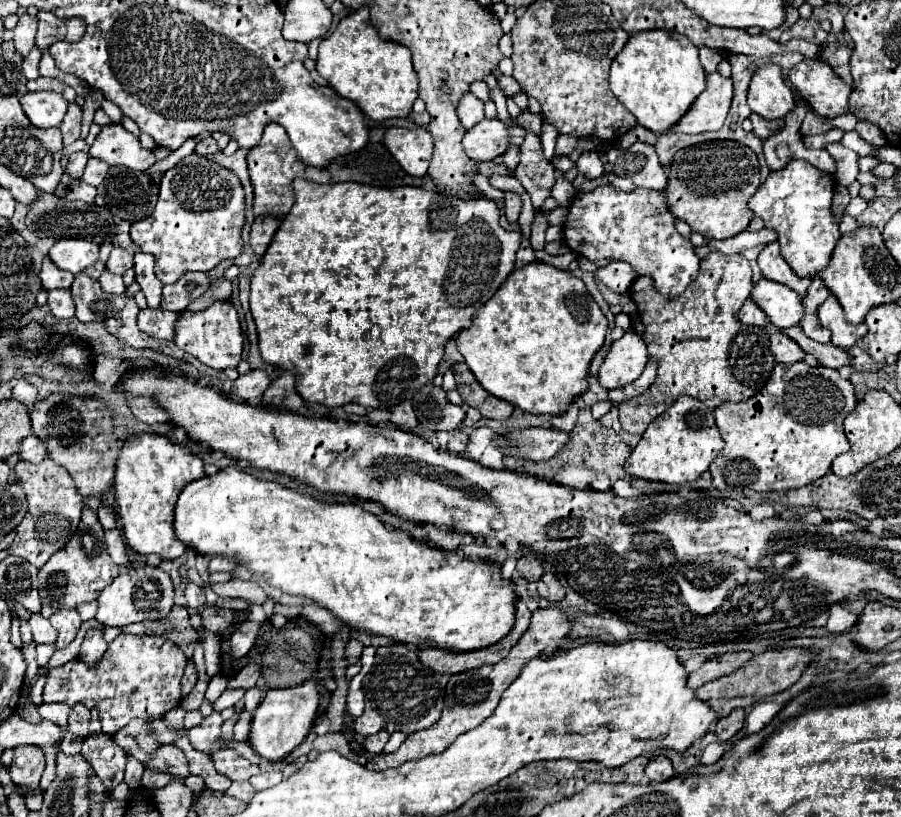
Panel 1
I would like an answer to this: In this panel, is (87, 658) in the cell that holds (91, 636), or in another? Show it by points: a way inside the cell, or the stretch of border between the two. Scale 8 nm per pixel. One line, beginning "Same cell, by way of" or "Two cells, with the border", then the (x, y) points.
Same cell, by way of (92, 648)

